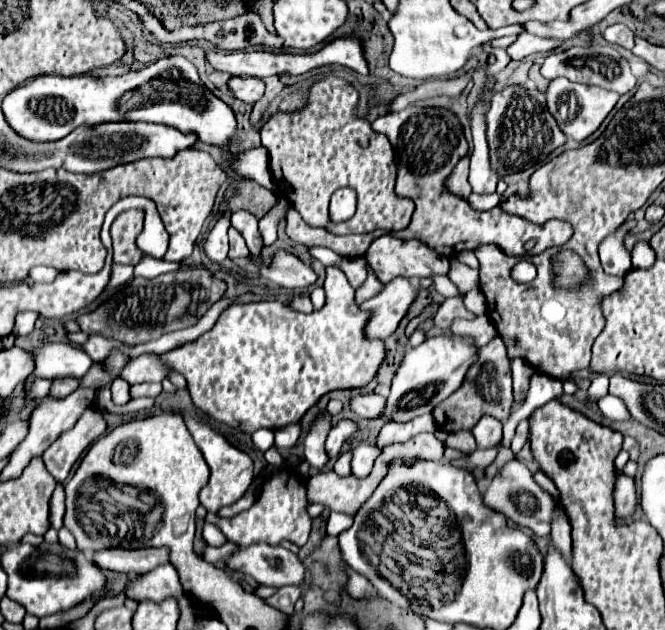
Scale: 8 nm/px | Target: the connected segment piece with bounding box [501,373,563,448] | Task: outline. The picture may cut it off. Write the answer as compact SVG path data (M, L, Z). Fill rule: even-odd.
M535 373L531 377L531 385L529 385L529 391L527 391L527 401L515 409L511 413L511 417L507 419L507 423L503 425L503 438L501 445L505 445L506 448L510 447L511 437L515 435L515 427L521 419L527 419L533 409L549 403L551 399L559 399L563 393L563 387L561 387L561 381L559 379L553 379L545 373Z

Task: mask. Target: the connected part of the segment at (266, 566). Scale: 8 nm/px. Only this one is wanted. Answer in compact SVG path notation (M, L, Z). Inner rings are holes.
M255 543L249 547L239 547L233 555L225 559L231 571L253 577L259 585L301 585L305 579L305 567L297 555L267 543Z

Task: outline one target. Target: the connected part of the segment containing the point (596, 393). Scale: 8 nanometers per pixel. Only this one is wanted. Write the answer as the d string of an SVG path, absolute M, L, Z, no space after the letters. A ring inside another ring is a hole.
M598 374L600 376L595 377L591 381L591 385L588 389L588 394L593 400L597 400L608 394L609 378L605 374Z

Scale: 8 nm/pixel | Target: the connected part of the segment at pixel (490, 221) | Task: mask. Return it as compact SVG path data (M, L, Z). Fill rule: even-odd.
M409 105L407 109L387 113L375 119L373 129L387 135L391 145L397 149L397 187L395 193L407 197L415 203L415 213L403 231L397 231L395 237L399 239L419 239L439 255L453 257L467 249L445 249L445 247L479 247L485 243L495 243L505 255L527 257L539 255L541 251L565 245L571 235L573 227L567 221L547 221L543 227L511 215L497 205L497 211L475 211L471 205L455 195L443 191L443 181L451 175L453 167L461 157L469 153L467 139L463 135L463 127L457 115L451 109L443 107L421 107Z

